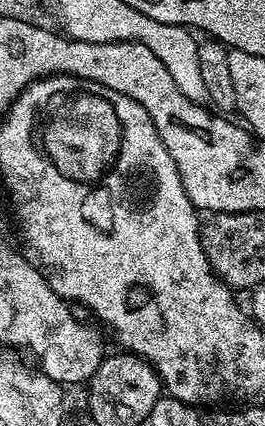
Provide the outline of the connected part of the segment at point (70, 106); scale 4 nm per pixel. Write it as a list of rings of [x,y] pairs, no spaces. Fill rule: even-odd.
[[[70,76],[70,82],[70,88],[52,92],[52,96],[46,98],[48,106],[38,110],[40,116],[32,130],[32,138],[36,138],[38,162],[44,162],[44,168],[52,168],[54,156],[66,174],[76,178],[94,178],[108,166],[118,148],[124,108],[118,108],[112,98],[104,94],[108,86],[81,80],[79,76]]]

